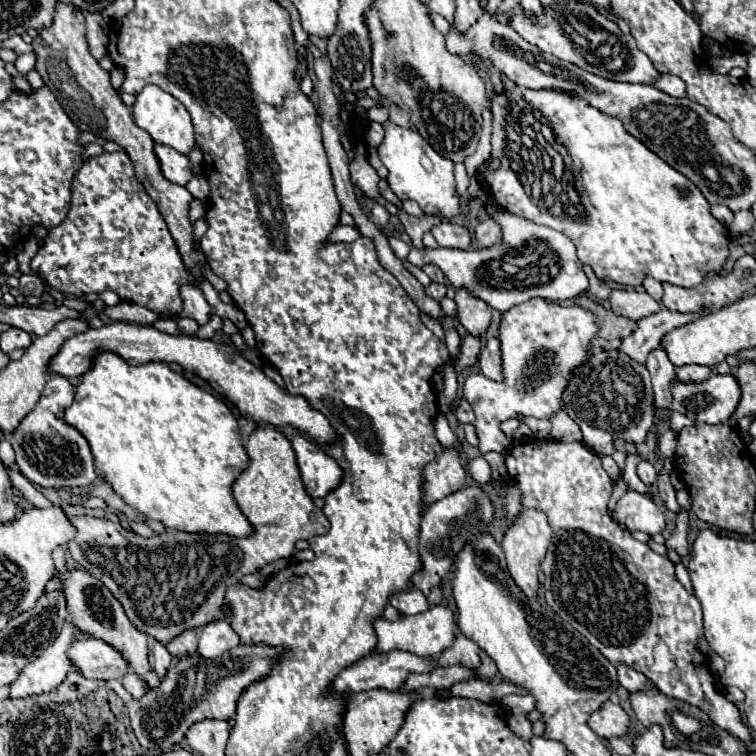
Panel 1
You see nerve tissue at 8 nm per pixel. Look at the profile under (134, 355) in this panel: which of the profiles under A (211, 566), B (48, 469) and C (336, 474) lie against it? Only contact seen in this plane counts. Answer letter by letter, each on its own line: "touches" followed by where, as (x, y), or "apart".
A: touches (266, 426)
B: touches (64, 375)
C: touches (310, 440)

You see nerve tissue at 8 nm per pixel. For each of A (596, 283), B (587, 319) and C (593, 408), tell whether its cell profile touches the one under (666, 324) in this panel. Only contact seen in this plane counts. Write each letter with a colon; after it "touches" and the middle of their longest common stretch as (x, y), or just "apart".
A: apart
B: apart
C: touches (631, 357)

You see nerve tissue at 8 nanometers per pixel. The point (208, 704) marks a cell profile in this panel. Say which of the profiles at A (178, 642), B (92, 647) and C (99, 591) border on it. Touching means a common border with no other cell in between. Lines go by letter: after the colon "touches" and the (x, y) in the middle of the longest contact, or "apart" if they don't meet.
A: touches (186, 655)
B: touches (113, 678)
C: touches (156, 686)

